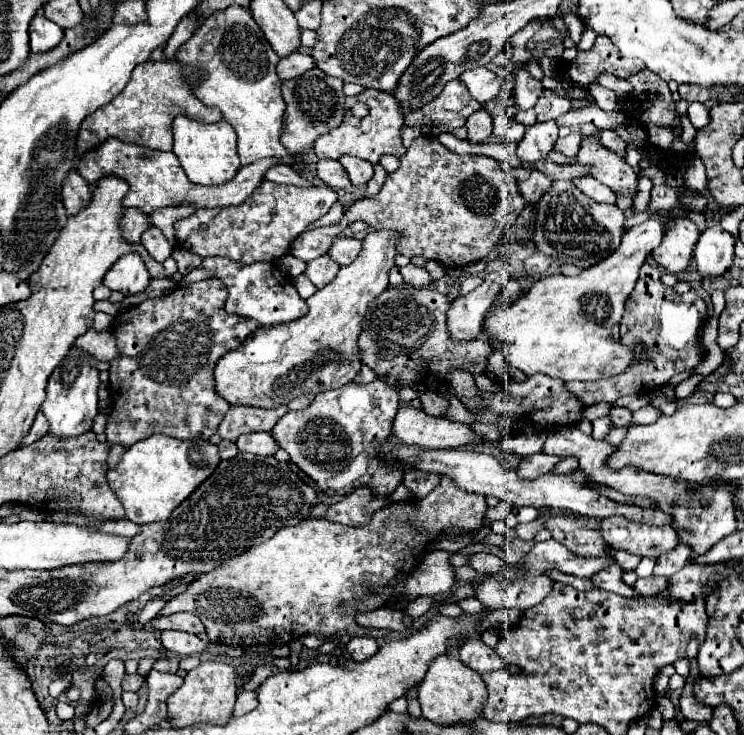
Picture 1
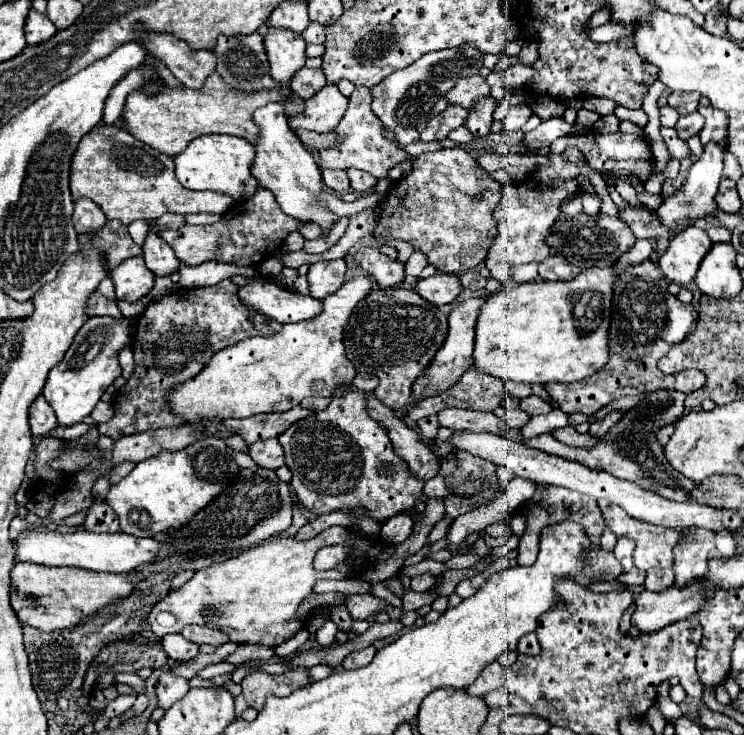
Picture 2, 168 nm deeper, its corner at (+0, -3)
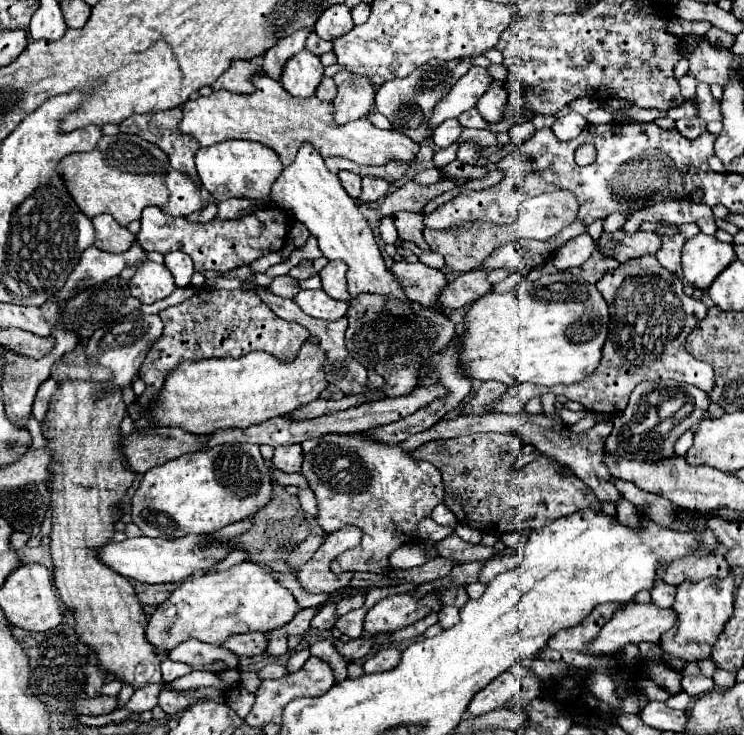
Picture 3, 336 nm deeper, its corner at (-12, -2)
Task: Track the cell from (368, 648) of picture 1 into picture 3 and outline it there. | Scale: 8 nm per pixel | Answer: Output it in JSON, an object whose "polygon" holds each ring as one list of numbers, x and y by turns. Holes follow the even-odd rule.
{"polygon":[[384,647,376,655,372,655,364,661,364,673,382,673,382,671,394,669,400,663,400,657,402,657,402,651]]}

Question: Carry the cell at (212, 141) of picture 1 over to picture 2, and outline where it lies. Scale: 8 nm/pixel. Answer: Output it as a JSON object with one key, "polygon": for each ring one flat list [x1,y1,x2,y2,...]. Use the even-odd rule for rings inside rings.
{"polygon":[[204,134,194,138,190,146,174,156,176,162,176,178,184,188,190,190,214,190,232,196,234,200,250,198,258,188,258,180,250,174,250,164,254,158,254,148,248,140,238,136,218,136,218,134]]}

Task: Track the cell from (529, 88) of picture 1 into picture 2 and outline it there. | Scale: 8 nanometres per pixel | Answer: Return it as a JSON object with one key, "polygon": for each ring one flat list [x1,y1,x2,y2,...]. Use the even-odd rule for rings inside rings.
{"polygon":[[514,104,514,106,510,106,510,112,508,112,506,120,504,120,504,130,506,132,520,130,528,122,530,116,532,116,530,104]]}

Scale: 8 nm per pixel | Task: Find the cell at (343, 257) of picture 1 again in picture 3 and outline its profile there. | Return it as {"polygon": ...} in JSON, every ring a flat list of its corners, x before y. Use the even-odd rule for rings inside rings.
{"polygon":[[396,261,390,271,400,279,410,301,416,301,418,305,428,305,428,309,442,311,438,297,448,285,448,281,440,269,426,267,420,261,418,263]]}

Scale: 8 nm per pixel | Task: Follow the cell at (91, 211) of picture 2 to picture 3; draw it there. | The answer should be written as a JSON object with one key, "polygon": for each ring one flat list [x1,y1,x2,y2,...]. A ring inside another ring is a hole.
{"polygon":[[98,215,92,219,96,227,96,247,108,253,124,253,134,245,136,235,132,235,126,227,118,225,112,215]]}

